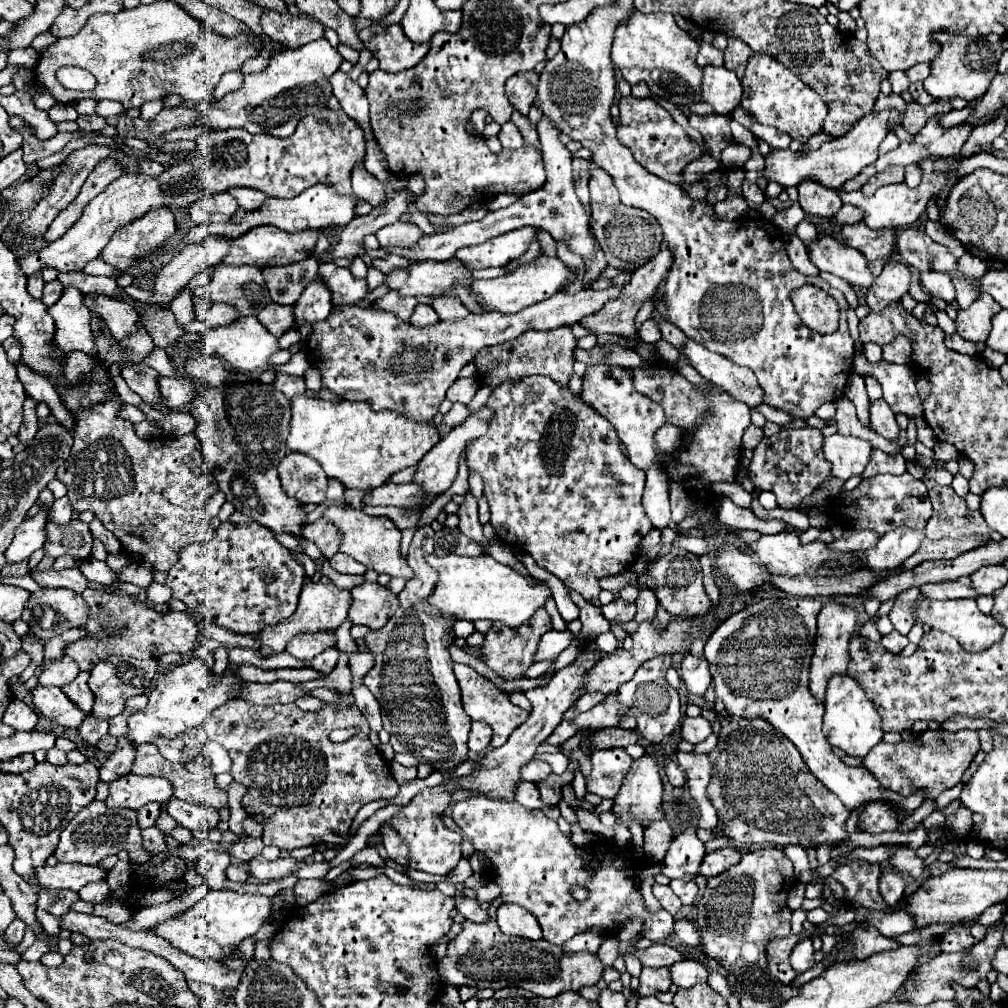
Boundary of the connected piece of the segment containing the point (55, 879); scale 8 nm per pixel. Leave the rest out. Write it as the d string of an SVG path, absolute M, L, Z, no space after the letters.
M56 864L56 866L40 866L38 882L42 888L70 888L80 892L86 884L106 880L108 870L90 864Z

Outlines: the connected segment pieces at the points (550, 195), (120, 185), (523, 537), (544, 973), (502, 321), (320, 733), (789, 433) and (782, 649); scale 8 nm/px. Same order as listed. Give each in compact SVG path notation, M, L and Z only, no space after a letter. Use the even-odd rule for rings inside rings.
M540 118L538 122L538 138L542 144L542 156L544 156L544 170L546 170L546 184L532 192L526 194L524 198L520 198L518 202L514 202L508 208L502 210L494 210L488 212L482 220L478 222L468 222L462 224L458 228L440 232L440 234L432 234L432 236L424 236L414 248L408 250L390 250L390 254L400 254L406 258L414 258L414 260L450 260L454 256L456 250L460 250L462 246L472 246L472 244L480 244L486 242L494 236L506 234L510 230L522 228L522 226L536 226L536 228L544 228L552 234L552 238L556 242L566 242L566 246L578 254L580 258L592 258L596 252L596 238L592 236L590 230L590 216L586 214L580 198L576 196L574 190L574 178L572 178L572 154L570 150L560 142L560 128L548 118Z
M324 108L320 114L306 116L298 122L296 130L288 138L278 138L278 136L268 136L268 134L248 134L246 130L230 128L230 130L218 130L218 132L206 132L198 140L198 148L190 154L184 156L184 160L176 160L170 168L166 168L160 176L150 178L146 174L124 174L118 180L114 180L104 192L100 192L94 200L90 200L80 216L80 220L56 242L48 244L44 250L26 256L20 260L20 266L26 276L32 276L44 266L56 268L58 272L70 272L70 270L82 270L88 260L94 260L100 250L108 244L112 234L126 226L128 222L134 222L136 218L142 218L146 212L154 208L188 208L192 202L200 200L202 196L214 196L228 192L232 188L254 188L264 192L266 196L272 198L294 198L296 194L304 192L308 186L314 184L334 184L340 194L350 192L350 172L352 168L362 162L364 158L364 134L352 118L348 118L342 110L332 112Z
M528 376L524 380L504 382L494 388L486 406L492 406L492 410L496 410L496 418L492 418L492 426L488 428L488 434L480 436L476 442L472 442L472 446L468 446L466 462L468 462L468 472L480 474L484 480L484 498L488 500L488 506L492 512L490 524L494 526L496 538L502 540L504 544L508 544L510 548L528 552L536 560L538 566L542 566L544 570L558 576L566 584L566 588L576 590L588 602L596 600L600 594L598 580L604 576L616 576L616 574L632 568L632 564L638 560L638 554L640 554L640 540L652 530L648 516L644 514L644 508L640 504L642 490L644 490L644 474L640 474L640 470L636 470L636 466L632 466L632 462L628 462L626 454L622 452L622 442L620 442L616 430L612 428L612 424L608 420L604 420L604 416L600 416L590 404L586 404L568 386L556 384L552 378Z
M496 898L488 912L492 914L490 922L474 924L464 922L462 932L448 944L446 956L438 964L438 974L442 982L450 986L476 986L476 988L506 988L518 986L532 990L536 996L556 996L564 990L578 992L582 986L592 986L600 980L604 964L590 954L574 954L564 956L560 946L550 944L546 940L526 940L526 938L510 938L500 932L496 926L496 912L500 906L500 898Z
M612 284L606 290L584 288L578 294L560 292L516 314L468 314L468 318L460 322L438 322L428 330L414 328L410 322L402 322L384 310L342 304L336 306L326 320L312 324L312 338L308 336L304 352L310 364L320 370L322 386L336 396L368 402L374 412L392 410L412 422L432 422L438 406L446 398L446 390L482 348L514 340L528 330L548 332L574 324L582 316L600 310L606 302L616 300L622 290L624 286Z
M342 694L338 706L324 704L318 712L304 712L296 704L276 704L276 706L256 706L248 700L232 700L226 702L216 714L212 714L204 724L186 730L176 738L158 736L154 744L158 746L160 754L170 762L192 762L196 756L202 754L204 740L214 740L222 744L230 758L232 768L230 774L234 780L244 778L244 774L252 774L254 780L244 780L248 792L242 798L242 808L262 824L264 834L262 840L266 846L278 846L280 850L294 850L300 846L316 846L316 844L340 844L348 828L360 810L362 804L374 800L390 800L398 794L398 782L390 774L388 762L382 758L378 748L368 740L368 722L360 714L354 704L352 694ZM336 728L360 728L360 734L352 736L342 744L330 742L328 734Z
M814 426L804 428L784 428L782 432L764 438L748 466L748 476L758 492L770 490L776 494L778 506L784 510L798 510L802 500L818 490L824 482L832 478L832 464L824 458L824 434Z
M772 596L724 620L710 634L704 646L716 698L724 704L730 716L746 720L760 718L784 734L798 748L810 772L830 792L834 792L848 810L856 810L860 804L884 798L892 802L898 812L912 812L924 802L922 798L926 794L922 794L922 790L904 798L882 788L864 766L846 766L822 734L824 702L808 688L808 670L816 640L816 616L820 608L822 602L814 596Z

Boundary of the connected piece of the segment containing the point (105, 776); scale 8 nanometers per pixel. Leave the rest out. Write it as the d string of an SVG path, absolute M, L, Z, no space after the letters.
M120 736L116 750L110 754L106 764L100 768L100 780L112 782L118 776L128 774L134 758L136 758L136 746L126 736Z

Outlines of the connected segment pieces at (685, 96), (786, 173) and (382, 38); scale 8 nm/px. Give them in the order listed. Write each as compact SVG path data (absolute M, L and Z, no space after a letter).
M634 12L626 24L616 28L610 58L630 84L644 80L654 94L682 106L700 102L702 68L696 66L696 50L698 42L676 24L672 14Z
M941 99L928 104L928 106L922 106L920 102L910 100L910 102L906 102L904 110L884 110L884 112L878 112L878 114L870 112L864 118L860 118L848 134L844 134L840 138L834 138L830 142L824 142L818 150L812 150L812 152L806 152L806 154L792 152L792 150L772 150L766 156L766 178L774 180L782 186L798 186L798 182L802 182L804 178L816 178L818 182L824 182L824 186L840 188L846 180L854 178L862 168L876 162L880 142L896 126L904 126L908 132L918 134L918 130L924 128L924 124L932 116L947 113L949 110L952 110L950 100Z
M400 24L368 26L360 34L364 46L380 60L386 72L402 72L416 66L430 50L430 44L414 44L406 38Z

